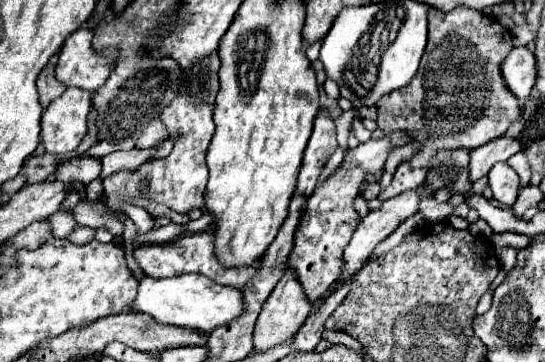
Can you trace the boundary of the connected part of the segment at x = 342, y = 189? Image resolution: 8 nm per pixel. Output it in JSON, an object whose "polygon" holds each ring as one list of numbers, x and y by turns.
{"polygon":[[393,132,389,136,383,136,381,140,369,140,365,144,359,144,357,148,347,152,345,162,325,182,317,184,315,192,309,196,305,216,301,218,301,226,295,234,295,248,289,258,289,270,293,270,301,278,301,284,311,304,321,302,329,286,333,286,337,270,341,270,343,250,349,244,353,230,359,222,359,214,353,208,353,200,359,194,359,186,363,184,365,176,383,170,389,152,409,142,409,134]]}

